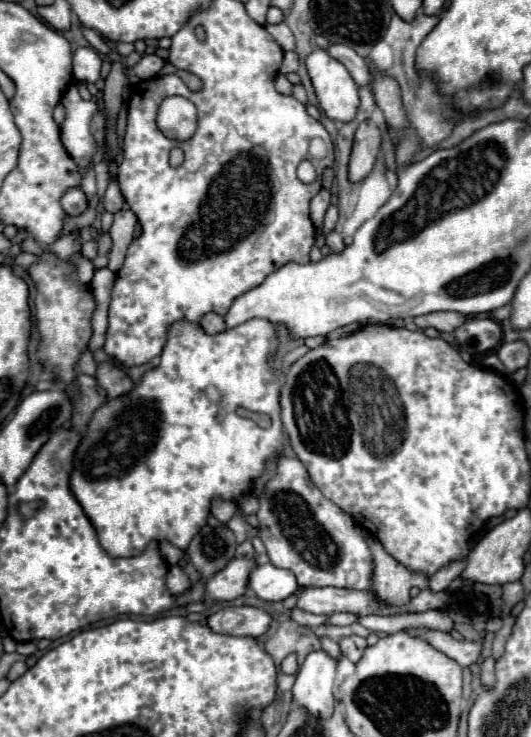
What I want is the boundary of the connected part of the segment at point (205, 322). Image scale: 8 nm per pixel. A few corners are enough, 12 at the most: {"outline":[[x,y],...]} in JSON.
{"outline":[[205,313],[201,327],[215,335],[225,329],[225,319],[217,313]]}

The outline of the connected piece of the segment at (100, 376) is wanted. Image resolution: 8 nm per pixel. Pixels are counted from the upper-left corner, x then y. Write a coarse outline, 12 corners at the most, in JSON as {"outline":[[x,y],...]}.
{"outline":[[115,361],[97,365],[95,377],[107,397],[131,391],[133,383]]}

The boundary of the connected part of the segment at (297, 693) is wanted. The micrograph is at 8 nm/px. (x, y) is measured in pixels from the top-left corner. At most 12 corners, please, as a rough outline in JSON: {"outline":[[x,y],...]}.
{"outline":[[311,651],[297,671],[293,701],[331,717],[337,663]]}

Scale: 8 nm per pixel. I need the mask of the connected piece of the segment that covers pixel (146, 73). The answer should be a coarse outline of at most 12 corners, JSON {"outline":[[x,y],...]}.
{"outline":[[145,55],[131,71],[141,79],[151,79],[165,61],[157,55]]}

